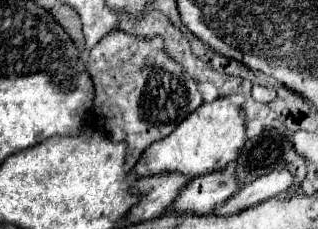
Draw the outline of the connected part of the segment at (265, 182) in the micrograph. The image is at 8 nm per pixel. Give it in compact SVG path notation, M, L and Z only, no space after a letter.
M274 169L272 173L244 185L230 201L222 203L214 213L238 213L238 209L248 209L250 205L258 205L258 201L266 201L270 197L282 195L292 185L294 175L288 169Z

